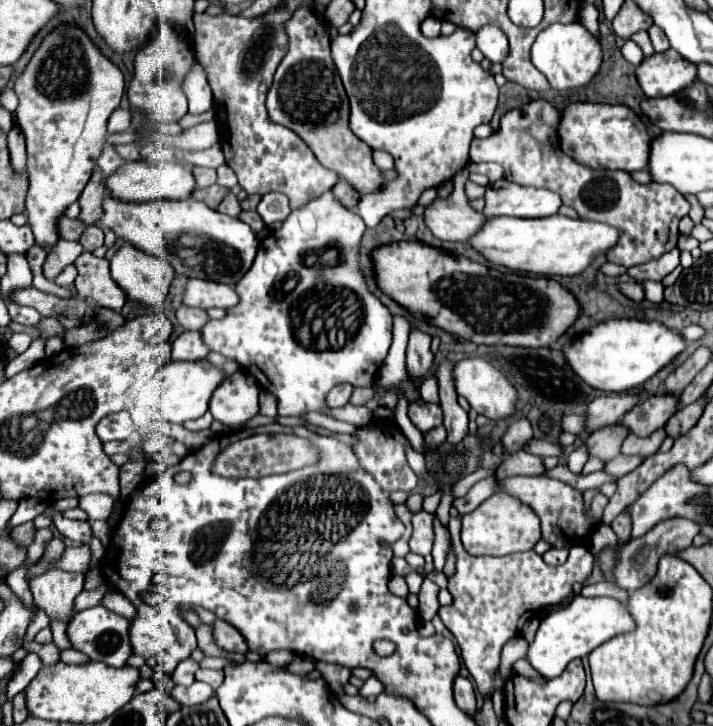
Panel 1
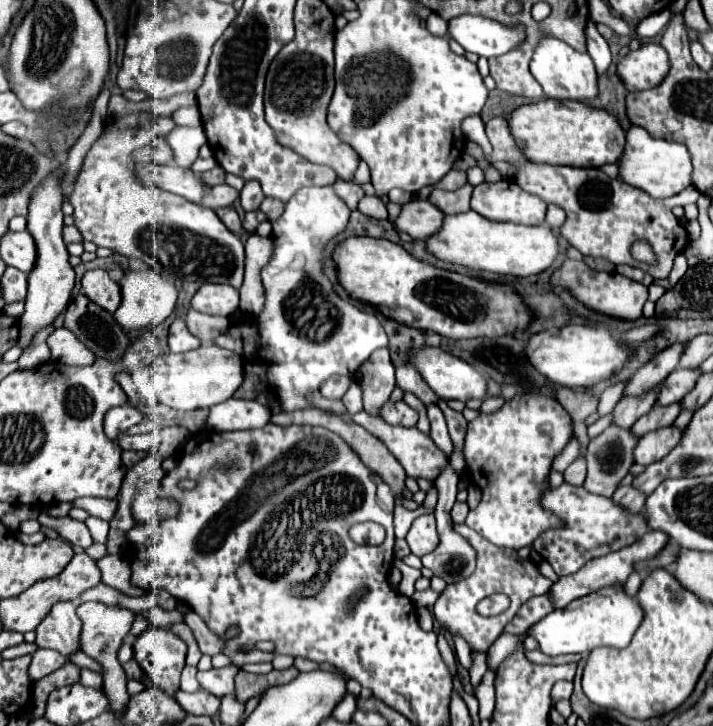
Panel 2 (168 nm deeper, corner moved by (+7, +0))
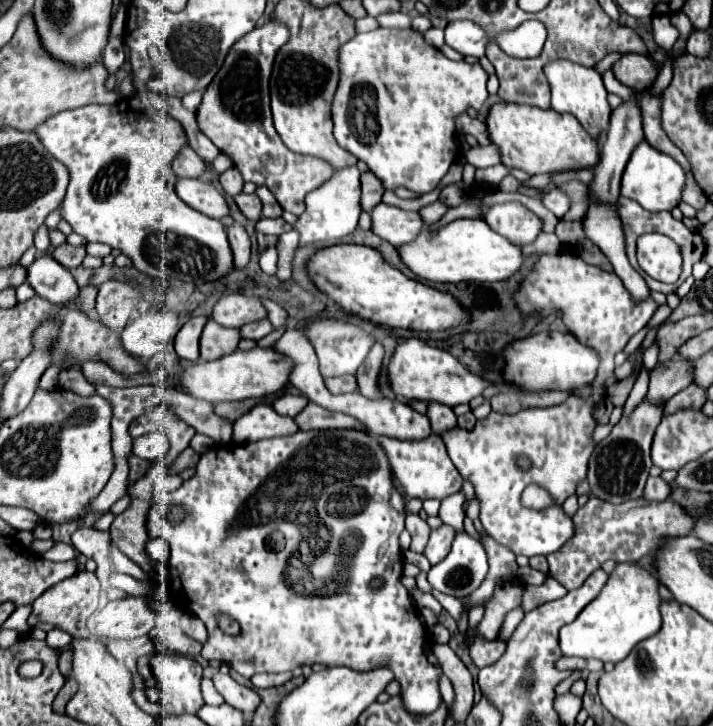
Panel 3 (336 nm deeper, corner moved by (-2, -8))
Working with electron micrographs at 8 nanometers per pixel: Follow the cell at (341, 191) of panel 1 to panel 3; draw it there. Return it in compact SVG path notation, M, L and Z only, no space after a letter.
M372 172L362 174L362 196L360 196L360 204L364 212L372 212L376 204L380 204L384 194L384 188L380 186L380 182L376 180L376 176Z

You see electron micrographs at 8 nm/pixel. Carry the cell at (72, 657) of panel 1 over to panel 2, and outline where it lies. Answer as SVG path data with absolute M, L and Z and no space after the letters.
M87 668L81 670L81 680L79 680L83 686L91 686L91 688L97 688L97 690L103 690L103 678L101 674L97 672L91 672Z

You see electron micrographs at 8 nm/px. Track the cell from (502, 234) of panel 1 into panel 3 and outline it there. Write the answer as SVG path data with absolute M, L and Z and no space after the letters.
M458 218L436 234L424 230L416 242L398 246L398 252L414 274L432 282L500 282L524 266L522 246L496 234L482 218Z

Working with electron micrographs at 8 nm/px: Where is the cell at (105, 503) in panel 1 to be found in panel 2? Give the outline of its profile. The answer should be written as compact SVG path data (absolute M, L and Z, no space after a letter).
M89 516L89 518L85 520L85 524L87 524L87 528L91 530L91 536L93 536L95 542L101 542L101 544L107 542L109 522L105 522L105 520L101 520L101 518L95 518L95 516Z

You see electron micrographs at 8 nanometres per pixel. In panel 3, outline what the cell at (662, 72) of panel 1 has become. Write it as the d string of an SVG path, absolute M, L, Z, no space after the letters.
M624 54L614 64L614 76L628 88L644 92L658 78L660 66L646 54Z

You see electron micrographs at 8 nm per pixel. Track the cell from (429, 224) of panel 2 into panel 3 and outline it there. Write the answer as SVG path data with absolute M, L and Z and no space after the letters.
M384 202L372 210L372 232L394 246L414 242L424 228L426 222L418 212L406 212Z

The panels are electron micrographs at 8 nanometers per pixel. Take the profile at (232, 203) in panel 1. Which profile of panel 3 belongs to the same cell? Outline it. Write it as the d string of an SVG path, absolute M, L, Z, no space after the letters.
M234 222L232 226L226 228L226 234L230 238L236 268L244 268L250 260L250 238L248 238L244 226L240 222Z

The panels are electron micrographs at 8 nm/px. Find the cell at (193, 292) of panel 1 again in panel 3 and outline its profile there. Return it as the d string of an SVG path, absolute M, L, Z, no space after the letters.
M228 294L222 296L212 308L212 320L226 328L240 328L262 318L266 318L266 310L254 296Z

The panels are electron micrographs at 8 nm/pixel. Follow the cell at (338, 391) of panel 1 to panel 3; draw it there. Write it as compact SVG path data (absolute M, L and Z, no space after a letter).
M354 376L328 378L328 380L324 380L324 382L326 382L326 388L328 388L332 394L346 394L346 392L356 392L356 390L358 390Z

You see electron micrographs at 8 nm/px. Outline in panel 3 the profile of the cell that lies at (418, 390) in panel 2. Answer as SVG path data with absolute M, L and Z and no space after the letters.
M428 402L426 416L428 416L428 420L432 424L432 430L436 434L440 434L440 432L456 426L456 414L452 412L450 406L444 406L440 402Z

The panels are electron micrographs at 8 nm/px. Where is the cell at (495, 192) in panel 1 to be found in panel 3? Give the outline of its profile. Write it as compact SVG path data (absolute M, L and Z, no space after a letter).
M520 202L494 204L484 214L484 220L494 232L520 246L532 244L542 232L542 218Z

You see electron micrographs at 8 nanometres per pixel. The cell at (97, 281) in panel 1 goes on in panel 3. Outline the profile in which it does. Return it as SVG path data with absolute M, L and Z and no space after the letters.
M108 280L100 284L96 298L96 312L100 316L100 322L104 322L104 326L110 330L120 332L130 320L138 296L140 292L128 282Z

